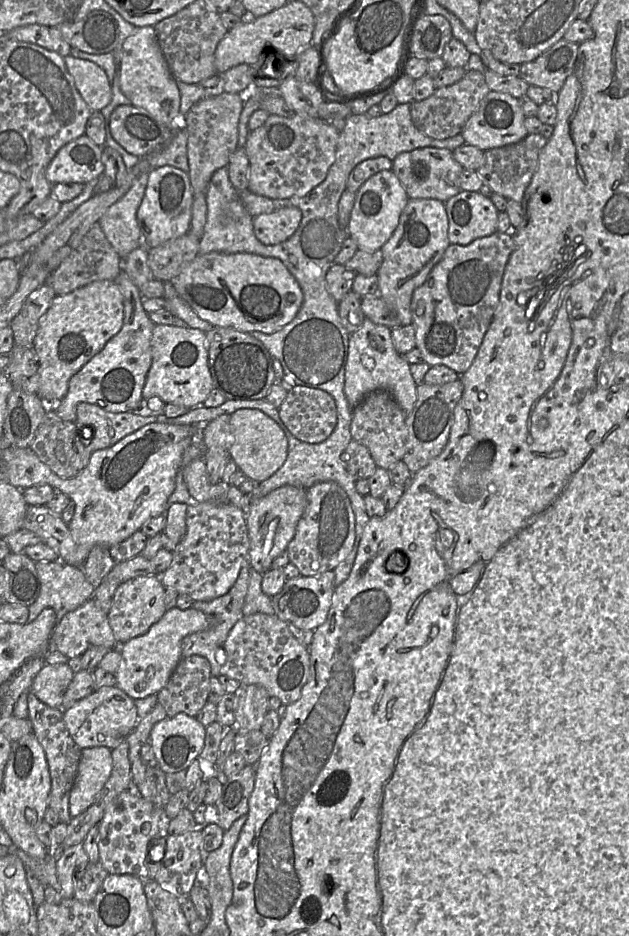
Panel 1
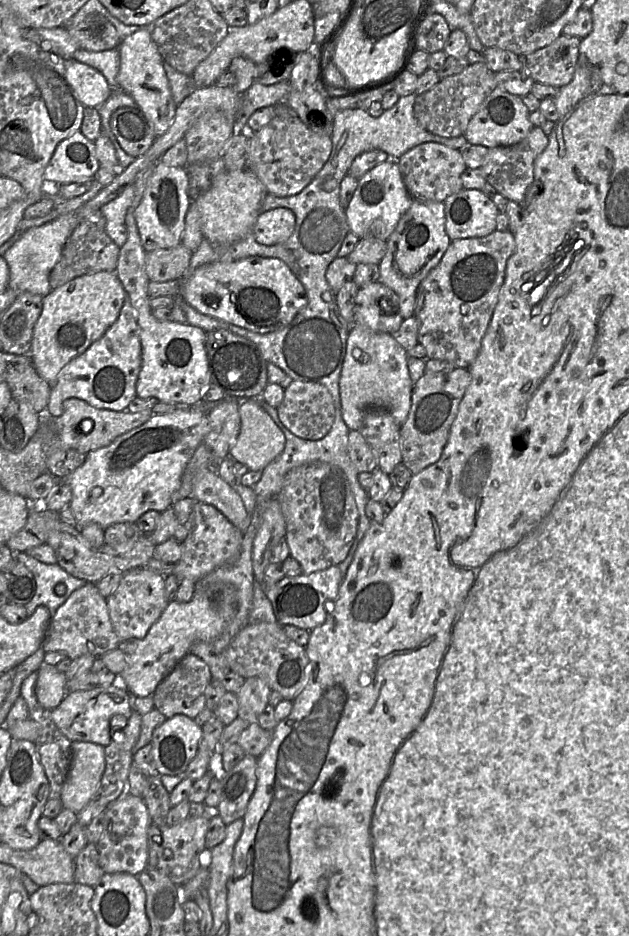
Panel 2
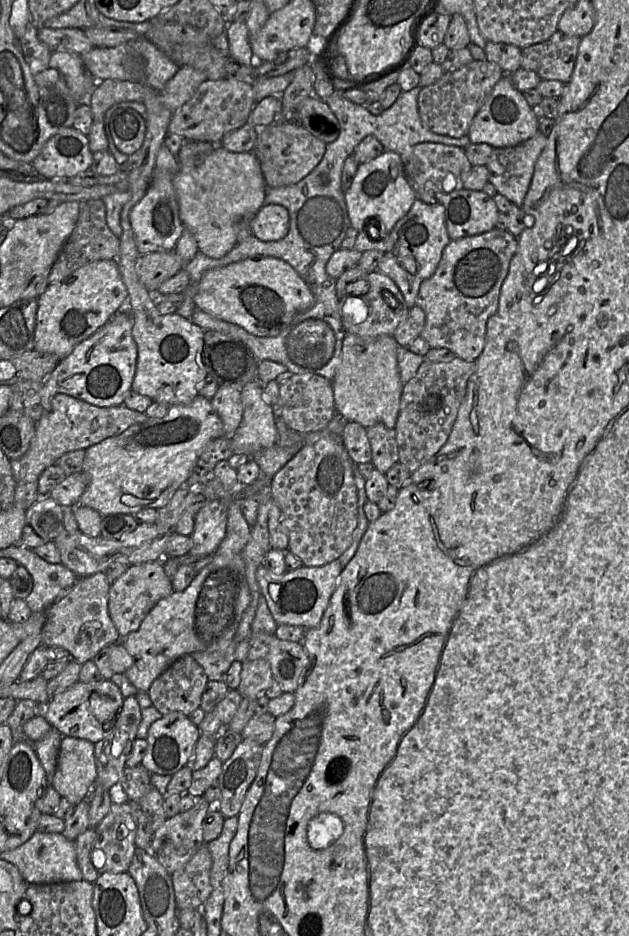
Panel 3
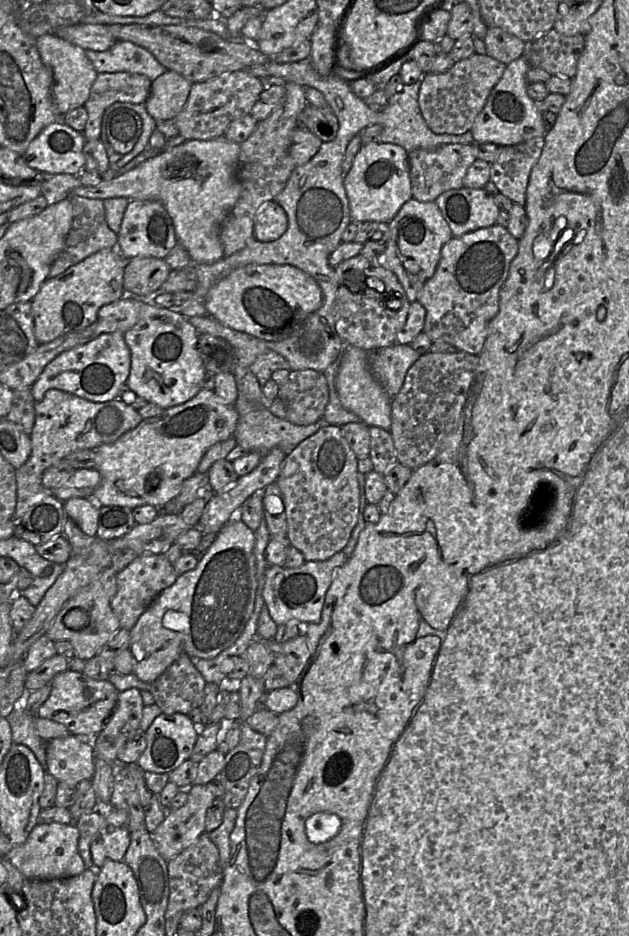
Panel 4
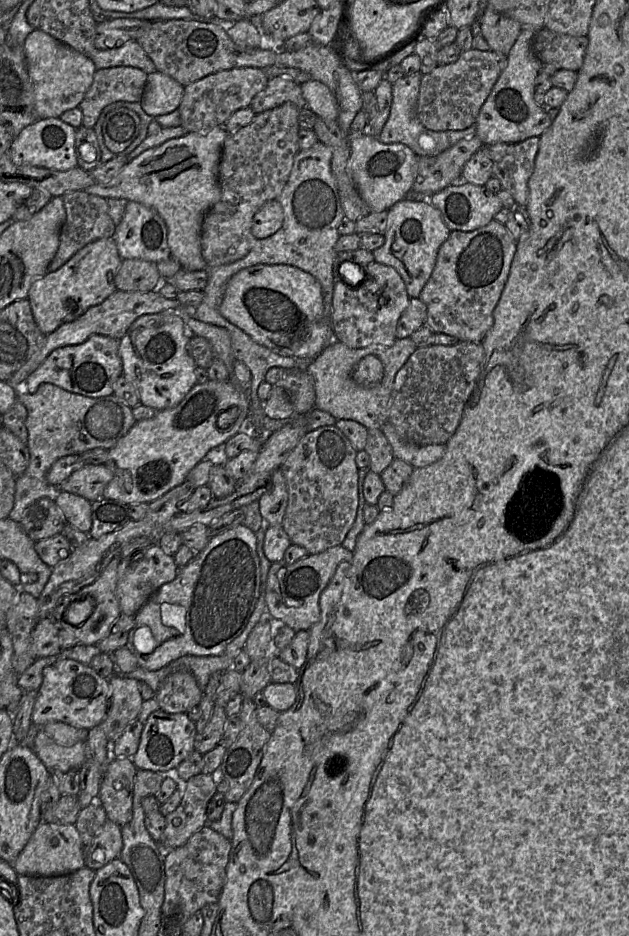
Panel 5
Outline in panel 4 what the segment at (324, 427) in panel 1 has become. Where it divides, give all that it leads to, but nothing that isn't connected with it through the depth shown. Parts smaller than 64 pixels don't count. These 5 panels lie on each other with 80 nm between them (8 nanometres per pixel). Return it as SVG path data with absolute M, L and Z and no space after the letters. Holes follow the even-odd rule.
M313 369L290 370L285 383L279 387L278 397L283 401L286 418L296 425L309 425L324 417L329 401L329 389L323 372Z

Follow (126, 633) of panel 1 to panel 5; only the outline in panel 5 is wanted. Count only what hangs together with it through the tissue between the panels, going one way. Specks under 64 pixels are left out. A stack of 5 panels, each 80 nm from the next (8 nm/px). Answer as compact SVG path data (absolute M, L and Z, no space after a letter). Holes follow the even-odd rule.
M159 545L143 548L129 557L121 559L118 567L116 597L120 610L125 615L136 615L152 595L164 584L173 581L178 574L174 556L167 555Z

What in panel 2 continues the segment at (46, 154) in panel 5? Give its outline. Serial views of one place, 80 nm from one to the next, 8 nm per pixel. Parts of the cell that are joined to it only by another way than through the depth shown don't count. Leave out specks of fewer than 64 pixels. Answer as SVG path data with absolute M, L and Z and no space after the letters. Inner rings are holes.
M79 130L57 145L44 179L56 185L83 182L94 179L99 167L94 142Z

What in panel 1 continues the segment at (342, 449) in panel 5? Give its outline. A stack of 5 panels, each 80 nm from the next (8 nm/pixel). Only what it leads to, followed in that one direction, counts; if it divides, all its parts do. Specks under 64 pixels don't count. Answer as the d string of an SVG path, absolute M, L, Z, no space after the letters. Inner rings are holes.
M336 482L317 483L306 489L306 497L306 508L286 550L302 576L317 576L334 570L351 552L355 542L355 514L347 493Z

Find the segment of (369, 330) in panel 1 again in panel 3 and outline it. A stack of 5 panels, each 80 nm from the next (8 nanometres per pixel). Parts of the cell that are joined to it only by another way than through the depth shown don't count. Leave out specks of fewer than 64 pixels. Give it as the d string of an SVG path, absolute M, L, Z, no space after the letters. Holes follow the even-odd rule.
M346 333L341 363L332 380L337 413L347 421L358 422L366 429L378 423L395 428L404 384L397 361L399 348L394 336L363 338Z

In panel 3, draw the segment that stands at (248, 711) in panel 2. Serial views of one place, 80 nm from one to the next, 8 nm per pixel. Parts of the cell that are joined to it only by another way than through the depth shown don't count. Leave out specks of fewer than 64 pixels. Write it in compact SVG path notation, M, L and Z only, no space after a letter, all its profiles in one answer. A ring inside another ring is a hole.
M257 659L244 662L241 672L241 682L237 690L242 697L257 700L266 695L272 678L272 671L268 661Z

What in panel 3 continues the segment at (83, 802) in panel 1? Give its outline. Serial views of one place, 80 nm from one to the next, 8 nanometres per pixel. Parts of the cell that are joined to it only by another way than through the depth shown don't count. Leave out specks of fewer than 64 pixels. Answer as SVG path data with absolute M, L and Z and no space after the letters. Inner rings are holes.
M70 736L62 738L52 785L61 797L77 805L88 798L97 779L94 743Z

